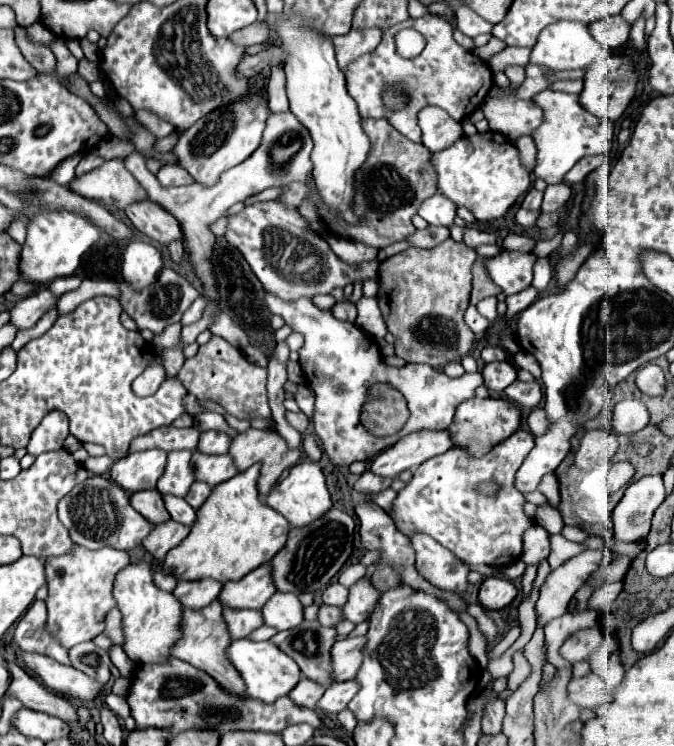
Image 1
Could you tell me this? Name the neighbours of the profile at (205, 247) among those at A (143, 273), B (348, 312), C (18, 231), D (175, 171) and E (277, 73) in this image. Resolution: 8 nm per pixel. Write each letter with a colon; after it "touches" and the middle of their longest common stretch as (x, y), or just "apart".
A: apart
B: apart
C: apart
D: touches (170, 187)
E: touches (279, 112)

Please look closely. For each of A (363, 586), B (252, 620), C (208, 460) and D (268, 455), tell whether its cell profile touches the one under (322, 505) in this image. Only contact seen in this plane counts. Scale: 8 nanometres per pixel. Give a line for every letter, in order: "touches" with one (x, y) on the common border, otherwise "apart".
A: apart
B: apart
C: apart
D: touches (296, 463)

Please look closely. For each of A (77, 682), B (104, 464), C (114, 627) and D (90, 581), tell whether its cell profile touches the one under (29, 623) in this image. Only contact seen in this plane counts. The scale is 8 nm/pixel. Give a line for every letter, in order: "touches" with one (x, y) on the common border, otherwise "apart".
A: touches (45, 654)
B: apart
C: apart
D: touches (50, 630)

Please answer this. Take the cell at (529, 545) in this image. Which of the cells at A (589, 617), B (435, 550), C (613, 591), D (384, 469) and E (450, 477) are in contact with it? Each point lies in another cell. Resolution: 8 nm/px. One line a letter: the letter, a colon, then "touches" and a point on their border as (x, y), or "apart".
A: apart
B: apart
C: apart
D: apart
E: touches (523, 540)

